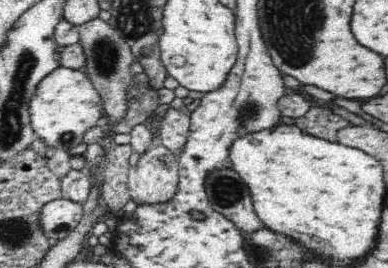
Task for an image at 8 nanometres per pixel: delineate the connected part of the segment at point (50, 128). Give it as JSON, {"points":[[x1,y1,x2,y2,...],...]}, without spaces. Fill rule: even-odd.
{"points":[[57,67,43,76,29,100,30,125,48,146,69,150,83,142,83,134,104,116,101,97,87,74,80,69]]}

